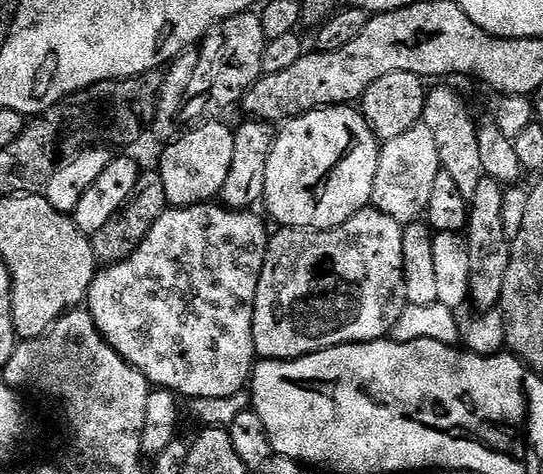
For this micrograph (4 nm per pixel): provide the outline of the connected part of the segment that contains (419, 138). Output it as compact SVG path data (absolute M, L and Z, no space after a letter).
M419 123L411 127L411 131L403 131L403 135L384 142L380 151L379 167L375 171L372 208L383 215L391 215L391 219L402 223L424 218L431 203L435 175L443 171L439 147L435 143L435 135L431 135L431 127Z

